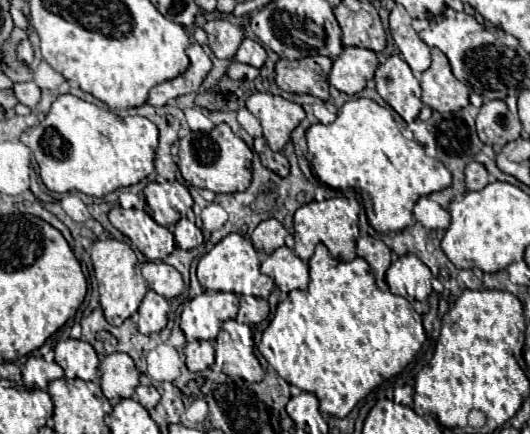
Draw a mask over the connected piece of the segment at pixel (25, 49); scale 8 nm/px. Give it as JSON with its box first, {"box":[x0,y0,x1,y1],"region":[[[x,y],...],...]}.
{"box":[18,38,34,66],"region":[[[26,38],[26,40],[22,40],[22,44],[18,46],[18,62],[24,64],[24,66],[28,66],[28,64],[32,64],[32,60],[34,60],[34,52],[32,52],[30,40]]]}

